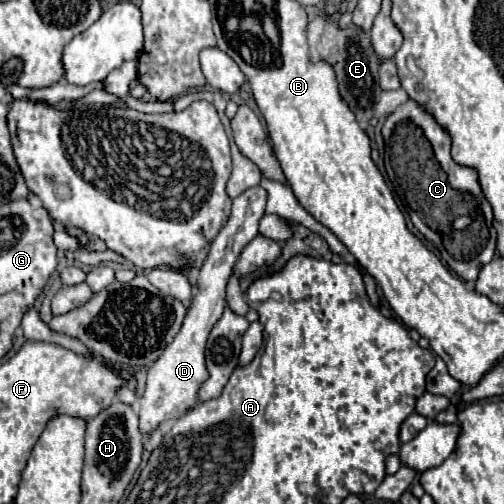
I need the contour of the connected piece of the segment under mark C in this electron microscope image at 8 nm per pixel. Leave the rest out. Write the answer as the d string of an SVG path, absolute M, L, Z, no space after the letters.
M408 100L394 110L385 121L381 133L390 148L392 167L386 166L387 176L394 184L394 191L400 196L414 228L438 248L442 260L460 278L474 282L480 268L496 254L492 208L482 194L478 172L452 160L450 134L424 106L414 100Z

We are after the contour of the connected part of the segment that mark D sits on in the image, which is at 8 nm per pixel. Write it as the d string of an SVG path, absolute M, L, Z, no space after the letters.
M254 186L244 190L240 196L232 200L232 212L220 234L212 240L208 258L204 260L204 266L200 268L198 280L194 284L194 298L188 308L188 314L184 318L184 324L180 332L176 334L174 342L166 346L162 356L150 366L148 370L148 382L146 382L146 392L140 398L140 430L142 432L152 432L160 422L178 418L178 414L190 410L192 406L198 404L198 390L200 386L208 380L208 370L206 370L206 358L204 358L204 348L206 348L206 338L212 330L212 326L220 320L220 314L226 308L226 284L228 278L234 272L234 266L240 258L242 248L258 236L258 222L264 216L266 208L266 190L262 186Z

